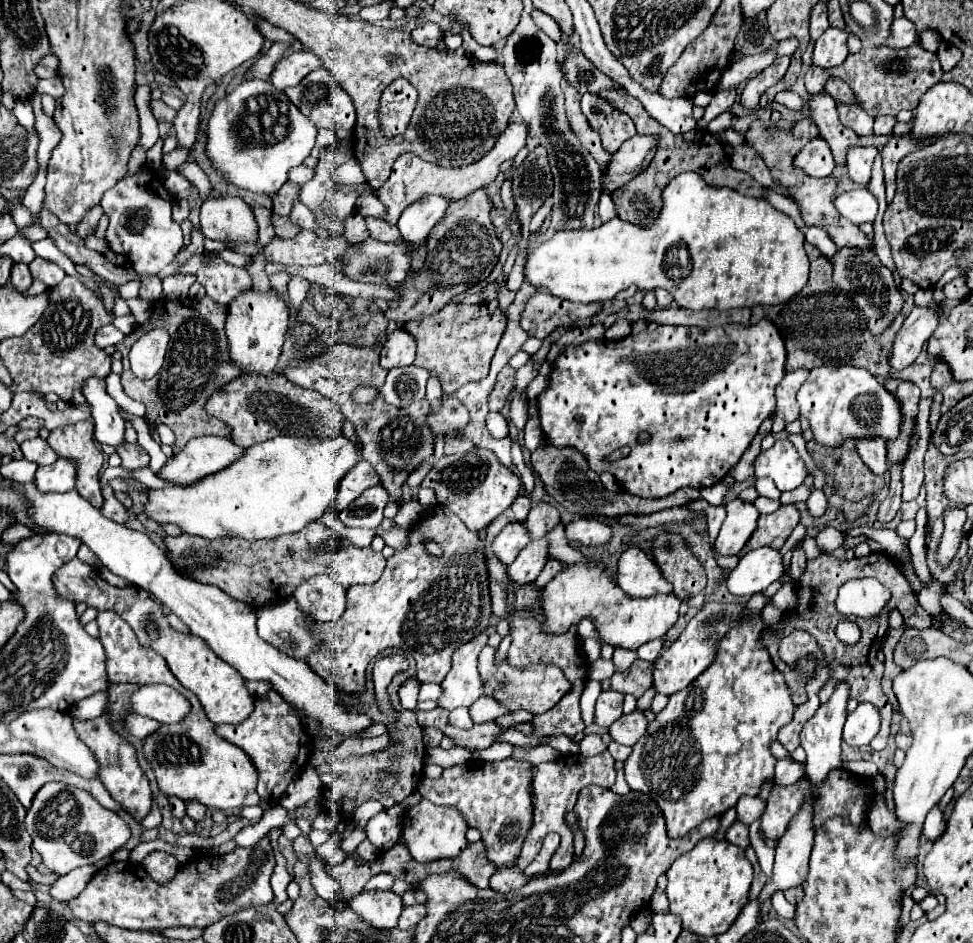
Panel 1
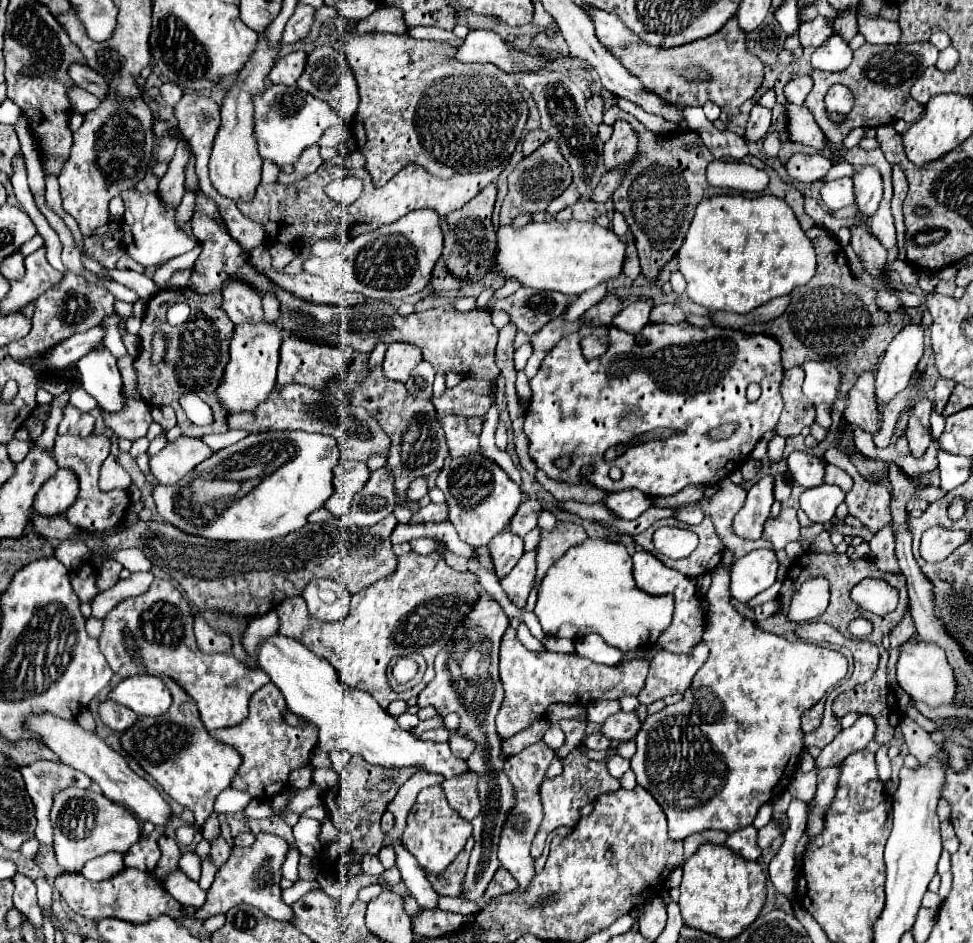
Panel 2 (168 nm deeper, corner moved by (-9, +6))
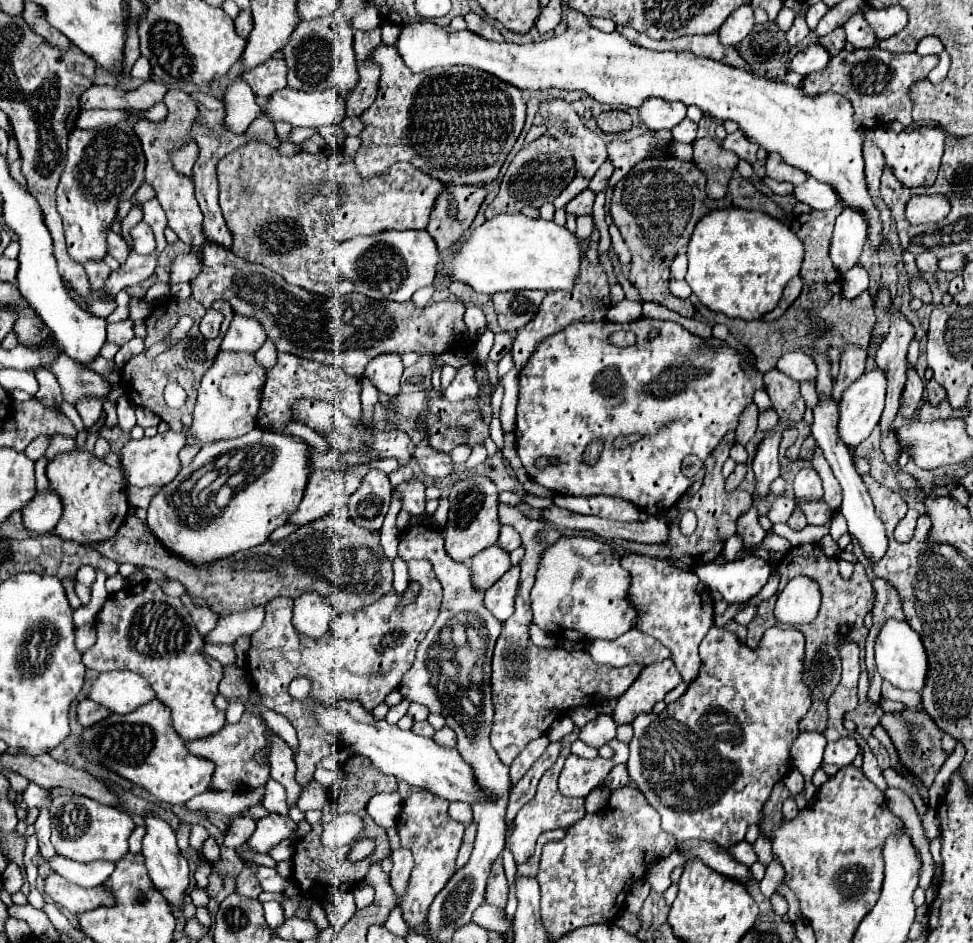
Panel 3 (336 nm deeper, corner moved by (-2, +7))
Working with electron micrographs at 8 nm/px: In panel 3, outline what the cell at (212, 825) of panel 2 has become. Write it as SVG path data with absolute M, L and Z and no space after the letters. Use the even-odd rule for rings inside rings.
M209 836L205 842L203 842L203 856L209 860L209 862L217 862L219 860L219 846L215 842L213 836Z

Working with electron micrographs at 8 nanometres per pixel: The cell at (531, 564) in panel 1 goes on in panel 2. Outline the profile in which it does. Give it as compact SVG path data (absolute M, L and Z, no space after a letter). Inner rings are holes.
M530 551L530 553L524 553L518 561L518 565L510 571L510 575L506 575L504 579L500 579L500 585L502 589L506 591L508 599L518 607L518 609L524 609L526 605L526 599L530 595L530 589L532 589L532 575L536 571L536 553Z

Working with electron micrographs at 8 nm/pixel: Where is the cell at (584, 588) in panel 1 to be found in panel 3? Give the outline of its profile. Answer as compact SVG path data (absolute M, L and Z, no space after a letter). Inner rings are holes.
M563 536L559 542L549 546L539 562L539 570L535 576L535 584L531 590L531 610L533 610L533 624L537 624L541 630L555 634L559 630L567 640L571 640L571 630L575 630L579 636L595 640L615 640L627 630L637 626L637 608L629 602L629 572L621 568L619 556L611 554L613 550L607 542L601 542L599 538L587 538L587 536Z

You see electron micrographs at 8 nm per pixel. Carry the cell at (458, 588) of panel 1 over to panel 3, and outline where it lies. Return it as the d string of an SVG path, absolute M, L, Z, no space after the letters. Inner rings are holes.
M409 560L409 582L417 582L421 586L417 598L407 606L399 608L403 596L395 590L383 594L375 604L365 606L361 610L343 612L337 616L327 634L321 638L305 638L305 634L297 634L293 630L293 600L291 598L275 598L265 606L265 620L263 626L253 632L251 650L247 658L247 674L251 682L257 686L261 694L261 702L285 716L293 728L297 730L299 738L299 752L295 754L297 764L297 782L305 784L311 780L315 766L321 758L329 756L331 752L339 750L337 736L327 734L313 718L313 714L297 700L293 700L287 692L287 686L297 676L307 676L313 680L311 696L323 704L335 704L341 698L355 698L363 702L367 710L373 710L385 696L393 690L399 690L403 674L411 670L415 650L425 638L425 632L433 626L439 606L443 600L441 584L433 574L433 566L425 560Z

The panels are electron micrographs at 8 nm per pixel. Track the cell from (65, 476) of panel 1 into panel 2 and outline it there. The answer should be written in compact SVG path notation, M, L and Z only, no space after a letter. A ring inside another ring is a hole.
M58 469L48 483L36 493L34 499L34 511L42 517L54 517L64 515L66 509L76 501L78 487L76 487L76 475L72 471Z

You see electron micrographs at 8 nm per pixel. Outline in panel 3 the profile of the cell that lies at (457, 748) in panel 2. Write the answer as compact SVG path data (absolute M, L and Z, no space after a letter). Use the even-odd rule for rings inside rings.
M443 726L441 730L435 732L433 740L439 744L439 746L445 746L445 748L455 748L455 738L451 738L451 728L449 726Z

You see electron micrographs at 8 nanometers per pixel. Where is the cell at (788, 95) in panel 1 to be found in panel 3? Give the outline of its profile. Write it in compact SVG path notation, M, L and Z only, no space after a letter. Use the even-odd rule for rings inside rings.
M921 126L921 128L913 128L913 130L903 130L899 134L885 132L883 128L865 130L865 140L871 140L873 144L877 144L883 150L895 176L905 186L931 186L935 182L937 170L941 164L941 156L943 156L945 138L947 138L947 132L941 130L939 126Z

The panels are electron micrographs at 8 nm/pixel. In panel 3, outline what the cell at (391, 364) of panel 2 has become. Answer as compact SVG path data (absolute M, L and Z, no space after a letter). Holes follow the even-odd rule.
M381 354L379 358L373 358L365 368L365 376L371 378L377 390L387 396L399 392L401 374L403 374L401 354Z

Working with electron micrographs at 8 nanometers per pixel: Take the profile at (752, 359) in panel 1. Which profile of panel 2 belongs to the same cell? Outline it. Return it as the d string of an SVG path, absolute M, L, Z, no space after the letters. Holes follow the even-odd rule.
M648 323L648 325L640 331L640 335L648 339L648 345L640 347L640 345L636 343L636 335L626 333L626 331L620 331L620 329L616 329L616 327L610 327L610 329L608 329L608 327L584 327L582 331L564 337L564 339L544 357L544 361L542 361L542 365L540 365L536 377L532 377L532 381L530 381L532 397L530 397L530 407L526 409L524 433L526 433L528 443L530 443L530 459L532 459L532 461L536 463L536 467L538 467L540 471L544 471L550 479L554 479L554 481L564 481L564 483L572 483L572 485L586 481L586 483L590 483L590 485L594 485L594 487L598 487L598 489L602 489L602 491L608 491L608 493L610 493L610 491L622 491L622 489L638 489L638 491L642 491L642 493L648 495L648 497L668 497L668 495L674 495L674 493L682 491L686 485L692 485L692 483L696 483L696 485L716 485L720 479L724 479L726 475L730 475L732 471L736 471L736 469L744 463L744 459L748 459L750 451L752 451L754 445L762 439L762 435L764 435L766 431L772 431L772 427L776 425L776 421L778 421L778 417L780 417L780 411L782 411L780 381L782 381L782 373L784 373L784 369L780 367L780 345L776 343L776 339L768 339L766 335L746 335L744 331L732 331L732 329L720 329L720 327L698 329L698 327L692 327L692 325L686 325L686 323L682 323L682 325L664 325L664 323L662 323L662 325L656 325L656 323ZM584 335L604 335L604 337L610 337L610 349L608 349L602 357L592 359L592 361L586 361L586 359L582 357L580 343L578 343ZM750 383L760 383L760 387L762 387L762 395L760 395L760 399L758 399L756 403L750 403L750 401L746 399L746 387L748 387ZM728 421L740 421L740 429L736 431L736 435L732 435L730 439L724 439L724 441L712 441L712 439L708 437L708 431L712 431L712 429L716 429L716 427L720 427L722 423L728 423ZM656 427L672 429L672 435L666 437L666 439L648 441L648 443L630 447L624 455L616 457L614 461L606 461L606 459L604 459L606 449L610 449L610 447L614 447L614 445L618 445L618 443L626 443L626 441L630 441L634 435L646 433L648 429L656 429ZM562 455L572 457L572 467L566 469L566 471L558 471L558 467L554 467L554 459L556 459L556 457L562 457ZM582 465L594 465L594 473L592 473L590 477L586 477L586 479L584 479L582 473L580 473ZM612 465L618 465L618 467L624 471L624 477L622 477L622 481L618 481L618 483L614 483L614 481L608 477L608 469L610 469Z

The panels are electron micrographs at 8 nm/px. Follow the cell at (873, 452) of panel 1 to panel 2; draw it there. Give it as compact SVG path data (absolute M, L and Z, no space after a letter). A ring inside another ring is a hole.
M862 373L848 395L848 405L844 409L844 419L852 425L858 425L870 433L878 431L878 417L876 403L872 403L872 383L874 373Z

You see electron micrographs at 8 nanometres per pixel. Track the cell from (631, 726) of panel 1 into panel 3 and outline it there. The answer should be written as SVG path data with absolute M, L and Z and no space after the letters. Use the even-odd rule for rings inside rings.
M599 714L595 720L587 722L579 734L579 738L593 746L593 748L599 748L603 744L607 744L609 740L613 740L617 734L617 724L613 722L613 716L611 714Z

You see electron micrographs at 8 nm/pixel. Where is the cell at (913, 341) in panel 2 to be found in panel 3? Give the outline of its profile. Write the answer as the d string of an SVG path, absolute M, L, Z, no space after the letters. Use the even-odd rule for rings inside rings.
M875 366L843 394L839 434L847 446L857 446L879 424L887 392L887 372Z

